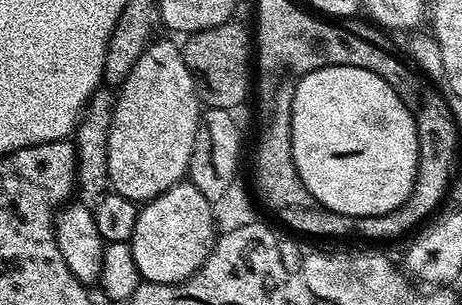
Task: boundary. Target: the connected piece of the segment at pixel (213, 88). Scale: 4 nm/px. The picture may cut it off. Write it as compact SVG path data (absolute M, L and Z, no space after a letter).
M225 23L218 27L210 27L206 31L198 31L183 42L182 52L184 62L190 71L190 75L196 84L196 94L200 96L201 102L210 109L235 110L235 105L240 105L248 97L248 80L254 73L254 45L250 40L250 33L240 25Z

